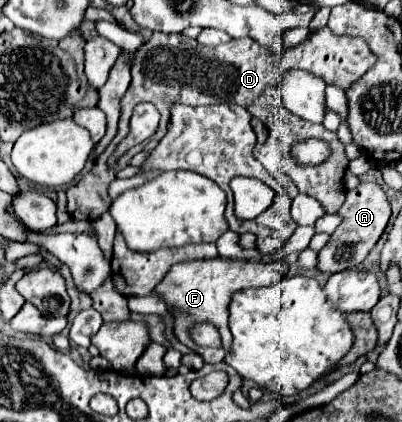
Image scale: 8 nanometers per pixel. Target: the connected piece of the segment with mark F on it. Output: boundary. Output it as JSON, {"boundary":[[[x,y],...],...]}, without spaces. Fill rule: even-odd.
{"boundary":[[[212,258],[212,260],[192,260],[192,262],[182,262],[174,264],[170,272],[164,276],[164,280],[154,288],[154,294],[164,298],[166,306],[172,308],[174,312],[174,336],[178,342],[188,346],[190,350],[198,352],[204,362],[222,362],[226,354],[232,348],[232,332],[228,326],[228,304],[232,298],[232,292],[242,290],[242,288],[258,288],[258,286],[270,286],[278,284],[288,272],[288,264],[284,260],[278,262],[262,262],[262,264],[234,264],[234,260],[222,260],[222,258]],[[210,320],[220,328],[222,334],[222,346],[216,348],[200,348],[196,346],[188,330],[198,324]]]}

